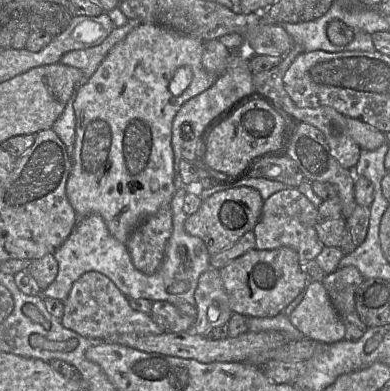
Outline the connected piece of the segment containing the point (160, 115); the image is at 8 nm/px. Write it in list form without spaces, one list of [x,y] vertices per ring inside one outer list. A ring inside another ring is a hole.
[[[139,24],[127,36],[117,43],[107,54],[95,73],[77,88],[73,103],[76,116],[75,147],[72,155],[72,169],[66,184],[66,196],[74,208],[78,219],[91,214],[100,215],[106,223],[109,233],[125,244],[129,235],[148,217],[161,207],[170,204],[177,189],[175,186],[174,153],[172,149],[172,125],[174,117],[184,103],[201,94],[216,81],[216,76],[209,73],[202,64],[204,41],[183,35],[167,27],[153,24]]]

